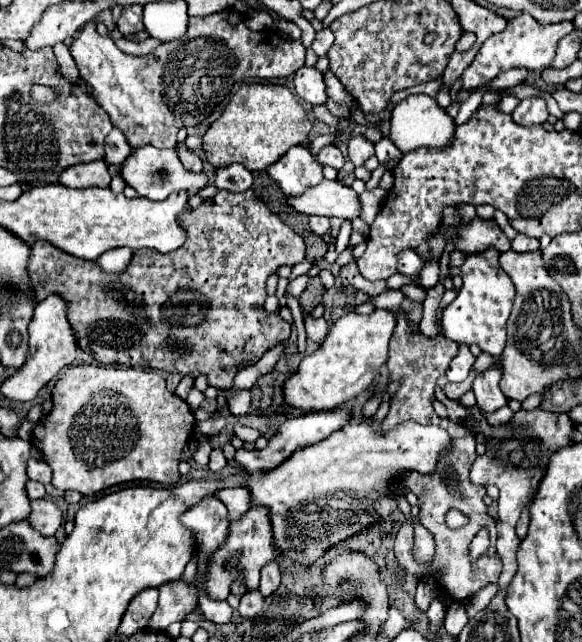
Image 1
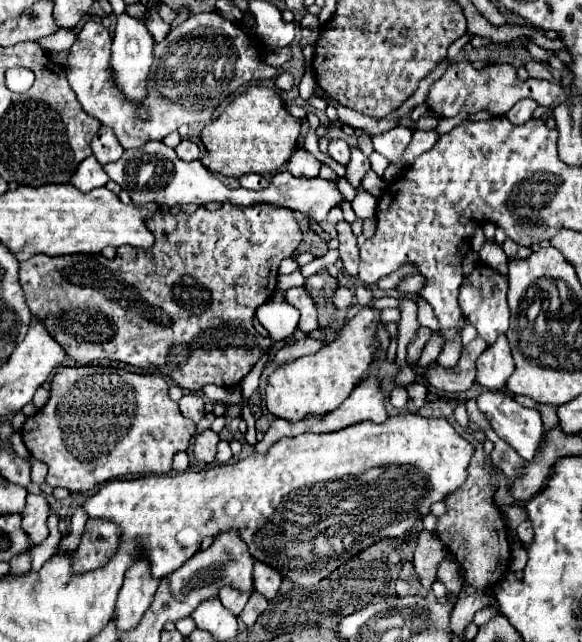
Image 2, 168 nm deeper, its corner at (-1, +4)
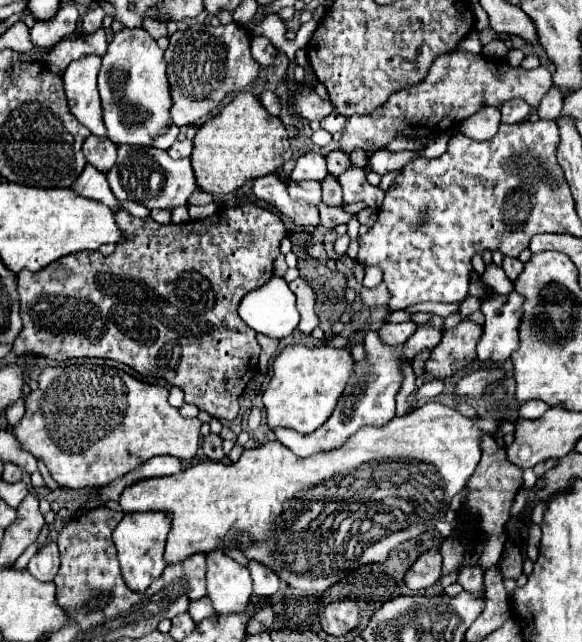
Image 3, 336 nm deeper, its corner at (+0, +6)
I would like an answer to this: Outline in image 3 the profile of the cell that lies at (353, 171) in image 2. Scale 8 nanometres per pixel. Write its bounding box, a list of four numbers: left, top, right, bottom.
[339,166,385,210]

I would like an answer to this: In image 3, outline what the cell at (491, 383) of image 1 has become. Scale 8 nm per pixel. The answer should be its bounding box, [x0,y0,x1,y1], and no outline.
[477,292,523,364]

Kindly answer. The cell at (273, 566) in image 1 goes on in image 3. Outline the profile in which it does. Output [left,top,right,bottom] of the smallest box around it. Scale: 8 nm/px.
[249,562,281,598]

